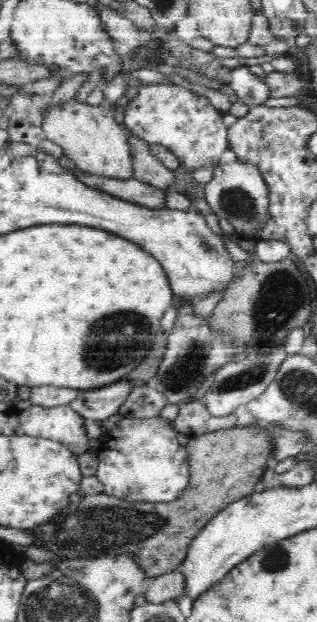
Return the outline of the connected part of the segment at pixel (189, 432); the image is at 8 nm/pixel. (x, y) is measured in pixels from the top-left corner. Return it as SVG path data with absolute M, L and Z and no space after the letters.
M203 398L188 399L178 402L177 405L179 411L174 420L174 430L183 433L190 440L193 437L202 436L205 432L211 432L211 430L235 426L239 420L240 410L237 409L229 414L219 414L219 416L211 414Z

